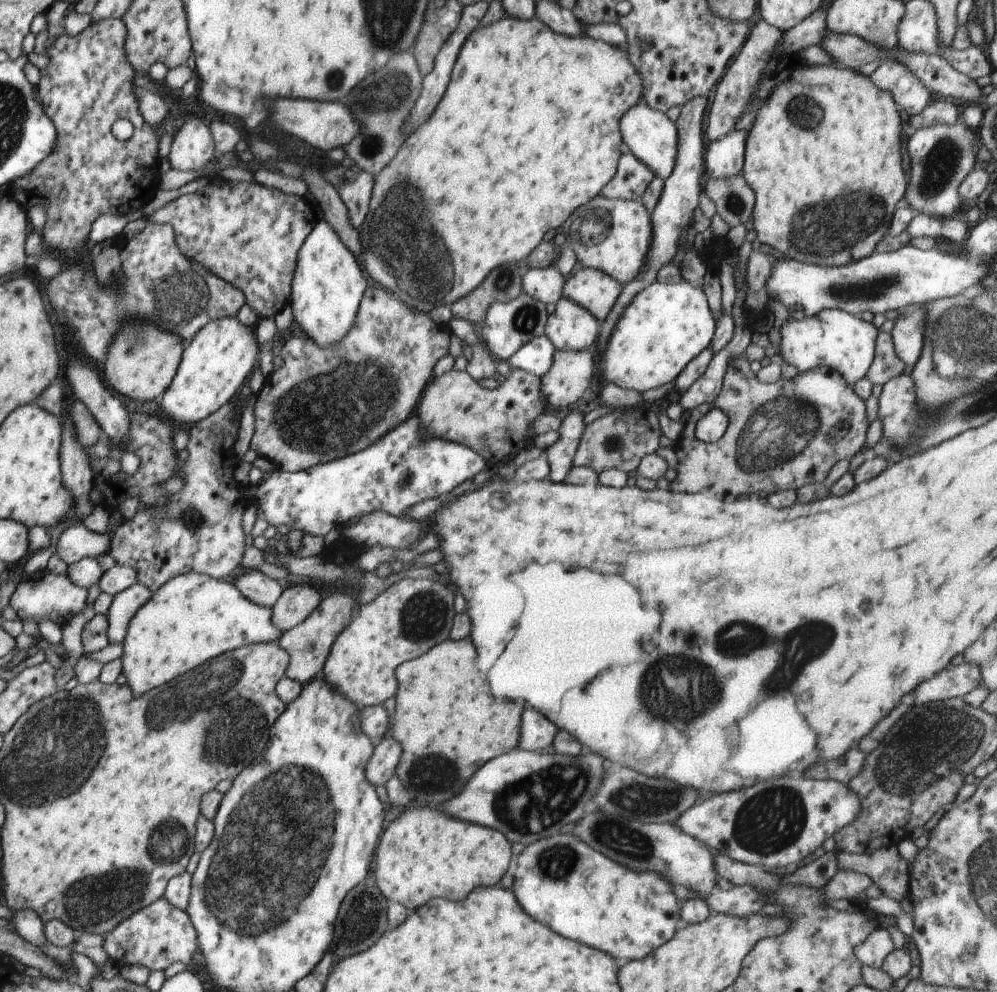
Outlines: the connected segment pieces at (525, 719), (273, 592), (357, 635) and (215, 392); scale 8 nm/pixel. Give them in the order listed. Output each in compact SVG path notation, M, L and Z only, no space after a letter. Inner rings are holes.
M526 706L521 718L518 748L539 751L553 744L559 728L534 707Z
M246 569L242 571L235 578L234 584L251 601L259 605L266 605L268 608L272 607L284 592L284 589L282 589L282 586L276 579L265 575L259 569Z
M402 579L390 581L371 603L360 607L358 616L337 636L323 666L321 675L338 692L357 704L359 710L384 702L396 694L396 667L406 660L418 658L428 652L434 644L448 638L455 617L453 586L424 579Z
M222 317L205 324L192 340L186 343L186 360L182 361L182 372L174 380L174 388L161 396L164 416L184 424L196 424L212 415L240 390L242 382L254 368L258 356L258 344L250 330L251 326L240 322L236 317Z

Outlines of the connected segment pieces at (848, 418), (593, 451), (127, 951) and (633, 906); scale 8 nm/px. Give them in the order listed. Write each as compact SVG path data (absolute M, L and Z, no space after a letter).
M745 355L737 356L727 368L718 401L714 402L714 406L724 411L729 418L726 432L720 440L713 443L698 440L695 426L705 415L707 406L702 403L696 409L691 409L690 418L684 424L681 437L675 444L677 474L669 483L669 488L674 492L704 492L708 496L724 500L730 498L730 502L734 502L742 494L748 496L754 492L774 492L774 488L798 490L802 486L822 483L839 460L852 458L860 451L866 442L866 431L869 427L865 401L854 392L853 387L838 371L828 367L816 367L798 372L791 379L781 378L775 383L762 383L750 369L750 362Z
M644 404L629 409L613 409L612 413L600 416L585 426L572 465L592 467L598 474L606 469L632 472L637 470L643 456L658 450L661 435L659 412L653 407Z
M165 898L158 899L106 934L104 950L116 965L144 965L153 970L165 971L173 962L198 964L200 957L198 932L186 911L176 908Z
M572 833L557 834L525 846L518 856L513 893L526 914L534 916L542 924L548 924L548 928L560 936L610 953L620 965L653 953L666 944L682 925L681 908L678 907L673 882L659 872L640 872L622 866L592 850L578 837L574 838Z

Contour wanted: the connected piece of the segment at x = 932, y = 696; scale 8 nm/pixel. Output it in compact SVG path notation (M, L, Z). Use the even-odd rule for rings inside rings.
M963 662L958 666L948 666L940 674L924 680L916 690L916 704L945 701L965 697L981 682L981 670L977 664Z

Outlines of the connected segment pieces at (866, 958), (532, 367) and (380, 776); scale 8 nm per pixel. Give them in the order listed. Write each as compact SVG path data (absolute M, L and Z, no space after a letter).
M876 928L856 946L855 955L862 965L878 969L885 956L894 949L890 933L886 929Z
M544 334L521 346L507 361L514 369L541 377L550 370L555 349Z
M393 734L377 742L365 768L366 778L372 786L384 786L395 775L401 754L402 748Z

